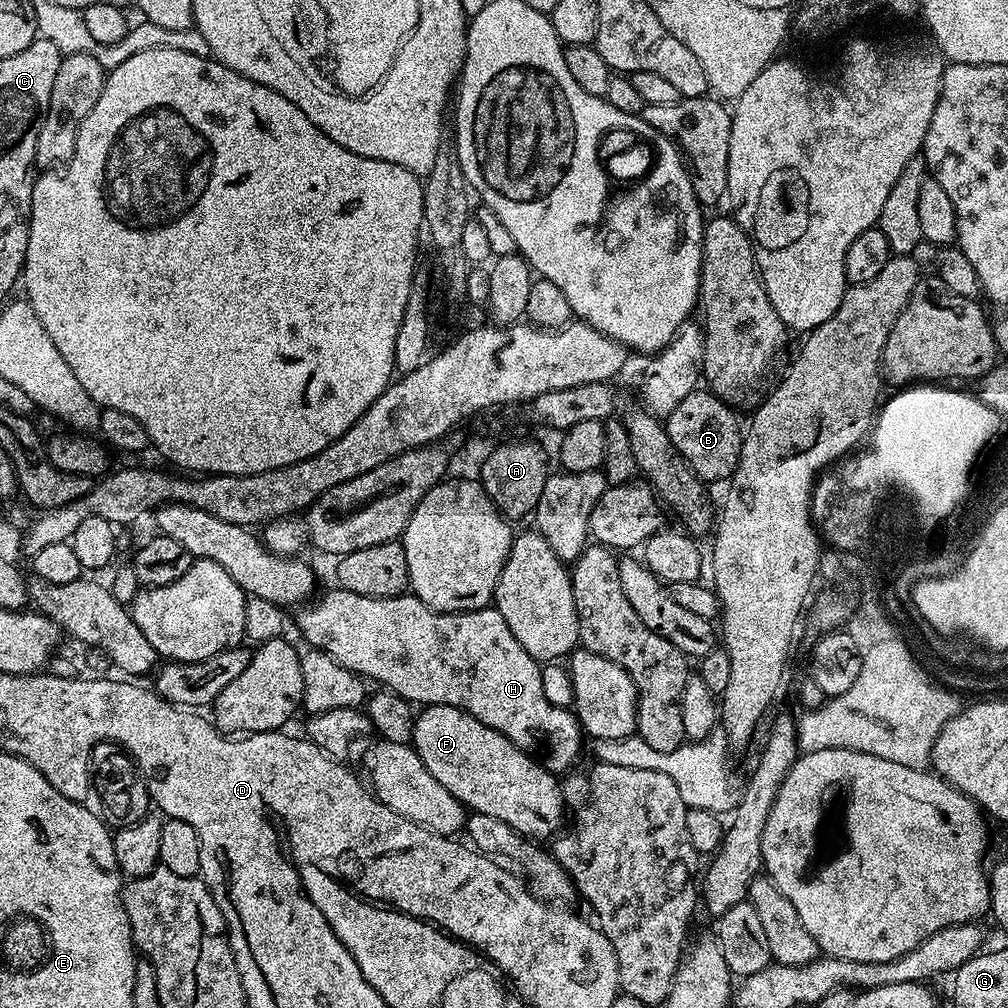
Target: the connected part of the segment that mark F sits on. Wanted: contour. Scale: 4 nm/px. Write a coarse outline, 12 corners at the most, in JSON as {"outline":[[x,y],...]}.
{"outline":[[449,704],[411,745],[472,812],[529,838],[565,827],[561,781]]}

